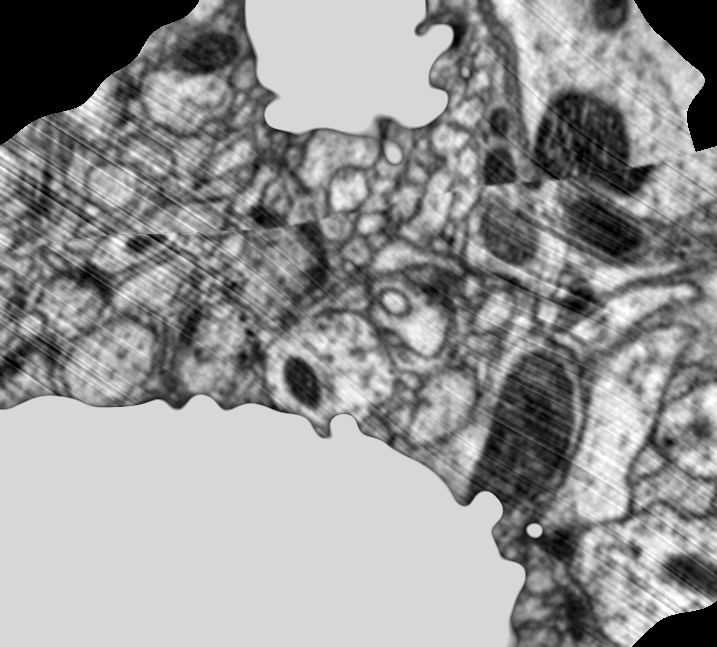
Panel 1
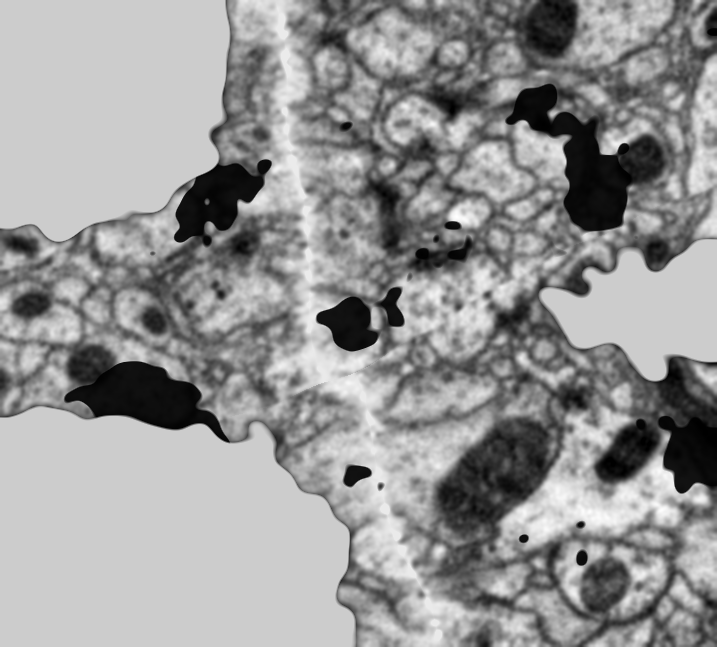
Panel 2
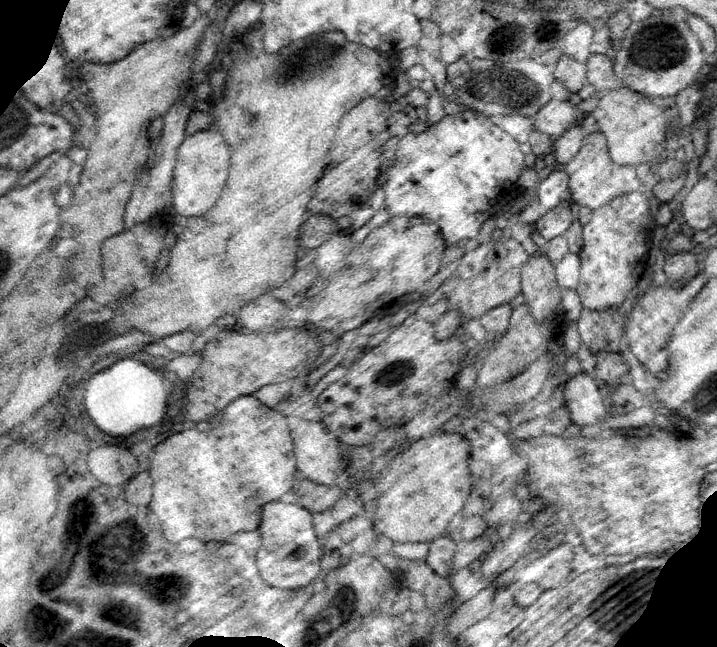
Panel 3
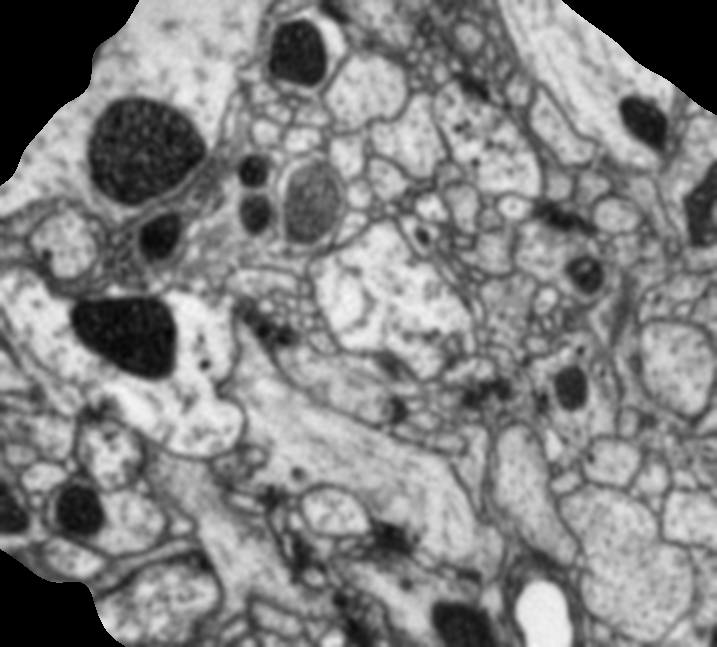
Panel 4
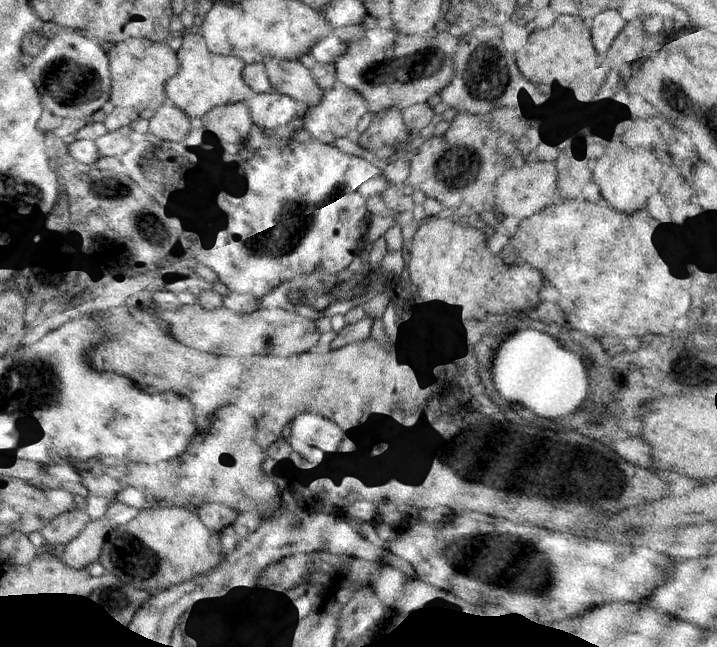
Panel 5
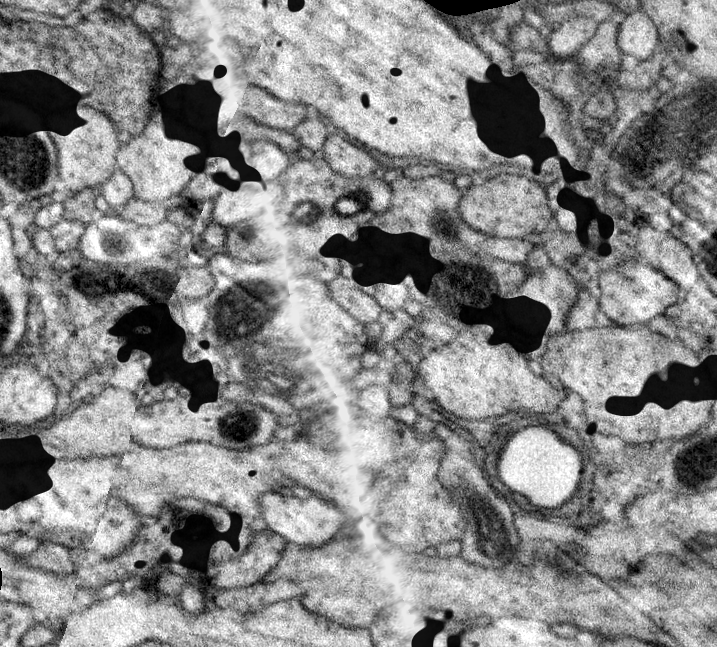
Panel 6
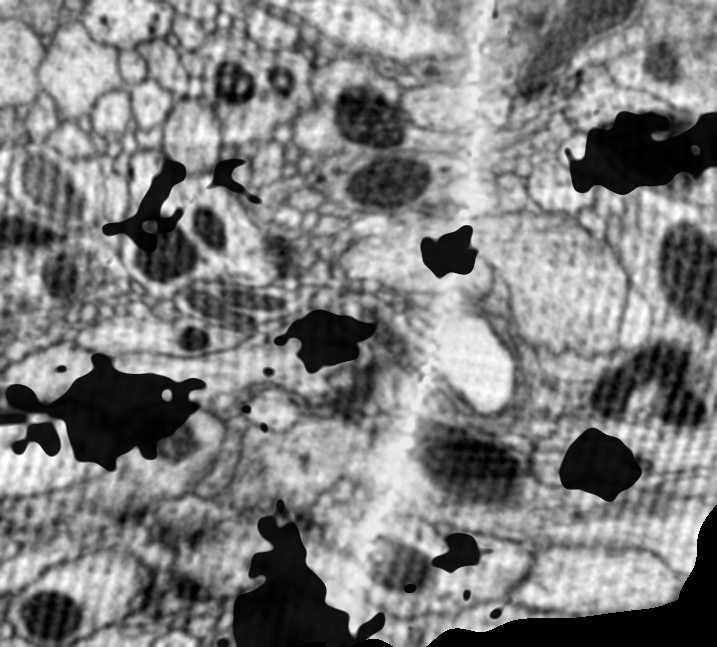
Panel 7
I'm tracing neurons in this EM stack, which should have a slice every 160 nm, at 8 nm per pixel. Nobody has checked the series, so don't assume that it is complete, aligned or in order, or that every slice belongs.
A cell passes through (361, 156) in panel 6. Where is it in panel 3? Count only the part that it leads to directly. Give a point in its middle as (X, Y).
(586, 406)

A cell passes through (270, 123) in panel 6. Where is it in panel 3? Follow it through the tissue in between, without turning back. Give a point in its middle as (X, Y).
(647, 330)

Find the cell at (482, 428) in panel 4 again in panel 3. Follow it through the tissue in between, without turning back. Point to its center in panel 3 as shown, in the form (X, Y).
(263, 309)

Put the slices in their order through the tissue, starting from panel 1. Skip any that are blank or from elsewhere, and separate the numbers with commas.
1, 2, 3, 4, 5, 7, 6

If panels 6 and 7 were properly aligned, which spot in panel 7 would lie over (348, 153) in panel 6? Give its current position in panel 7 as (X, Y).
(259, 28)

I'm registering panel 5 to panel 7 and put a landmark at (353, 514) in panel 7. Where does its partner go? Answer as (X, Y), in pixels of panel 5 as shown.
(388, 527)

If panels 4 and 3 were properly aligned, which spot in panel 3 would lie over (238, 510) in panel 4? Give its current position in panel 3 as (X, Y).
(216, 54)

